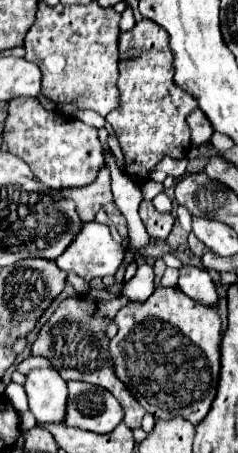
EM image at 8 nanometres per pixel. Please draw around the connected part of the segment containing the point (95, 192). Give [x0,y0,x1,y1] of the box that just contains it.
[60,166,126,238]

